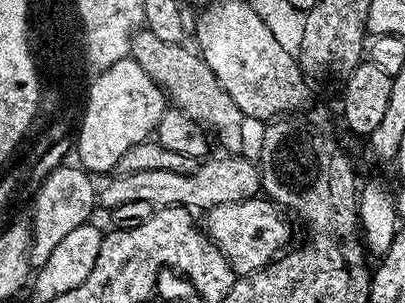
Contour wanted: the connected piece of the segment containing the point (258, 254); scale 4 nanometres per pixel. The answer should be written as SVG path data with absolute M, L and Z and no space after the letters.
M251 198L228 202L205 213L204 231L221 250L224 258L234 267L235 273L256 272L269 264L291 243L287 213L269 198Z

